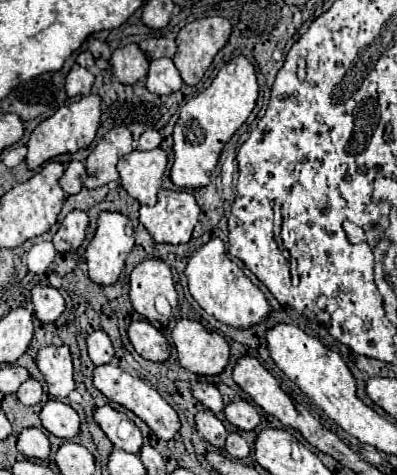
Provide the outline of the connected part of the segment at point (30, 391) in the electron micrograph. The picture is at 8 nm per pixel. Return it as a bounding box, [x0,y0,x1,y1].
[17,378,43,406]

